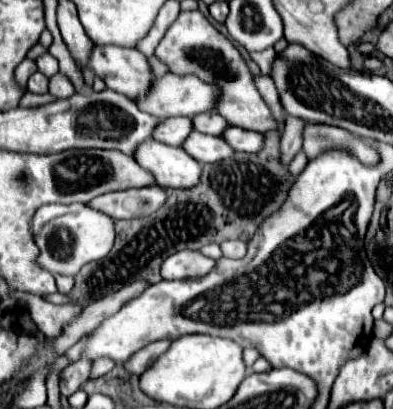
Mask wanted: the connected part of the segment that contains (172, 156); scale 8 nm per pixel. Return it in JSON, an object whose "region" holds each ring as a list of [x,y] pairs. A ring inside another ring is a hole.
{"region":[[[154,139],[152,143],[144,143],[144,147],[136,149],[136,159],[156,175],[156,183],[160,187],[190,189],[196,187],[202,177],[200,161],[180,147],[168,147]]]}

